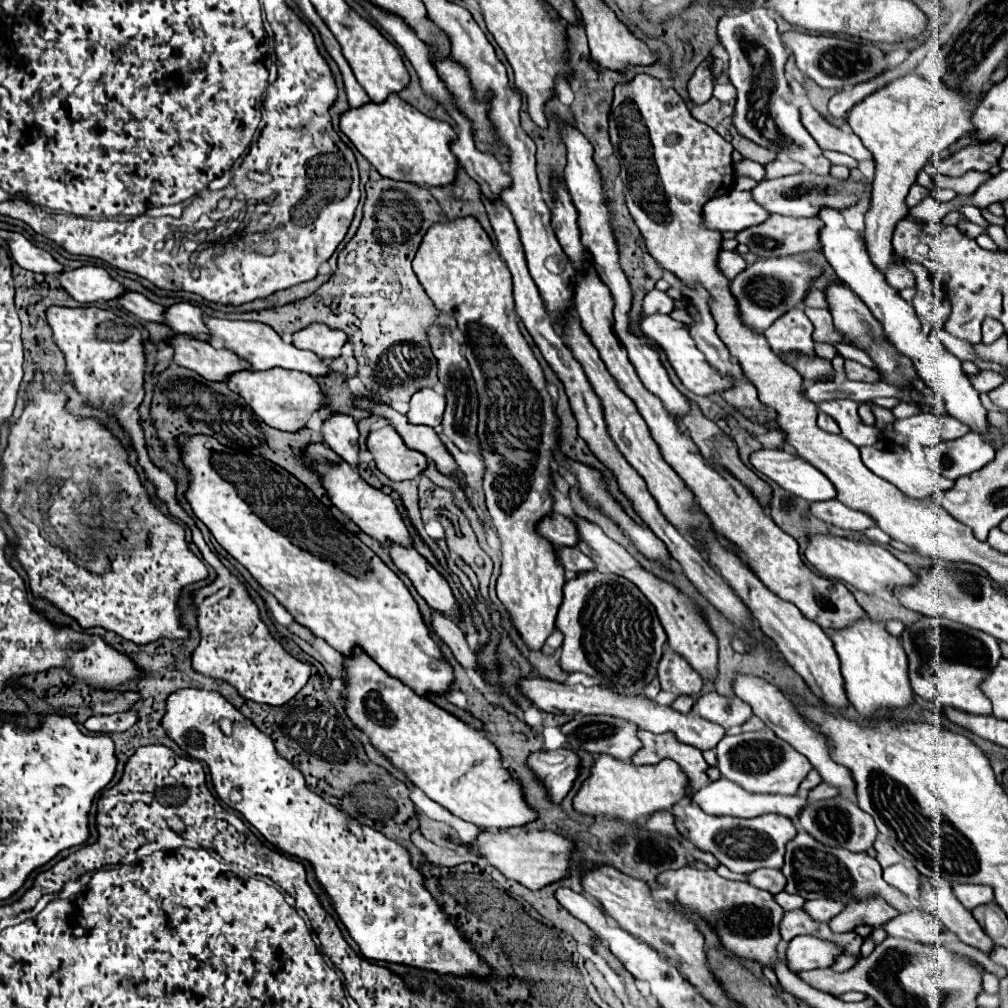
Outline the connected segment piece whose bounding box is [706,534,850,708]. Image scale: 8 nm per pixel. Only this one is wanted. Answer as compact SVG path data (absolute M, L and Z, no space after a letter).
M710 534L706 538L706 550L708 550L708 562L724 576L724 580L734 588L734 592L742 598L742 602L752 610L752 616L758 620L764 634L772 638L772 642L782 652L786 662L804 678L804 682L814 692L814 696L818 696L822 704L828 704L834 708L850 706L850 700L844 688L844 678L840 672L838 654L832 646L832 640L824 634L824 630L812 620L804 618L794 604L784 602L774 592L770 592L760 582L760 578L756 578L756 574L746 566L746 562L742 562L736 554L724 550L714 538L710 538Z

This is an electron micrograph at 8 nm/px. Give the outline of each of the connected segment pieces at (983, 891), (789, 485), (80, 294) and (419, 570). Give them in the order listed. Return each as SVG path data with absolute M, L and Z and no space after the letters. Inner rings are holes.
M956 884L954 886L956 898L968 908L974 910L980 904L988 904L994 900L990 886L974 886L974 884Z
M760 448L750 456L750 462L758 472L774 480L778 486L808 502L830 500L836 496L834 484L818 468L794 452L782 448Z
M80 266L58 274L60 286L80 304L98 300L114 300L124 294L124 286L110 278L102 266Z
M388 542L384 548L388 550L398 570L410 578L412 586L428 602L430 608L444 612L452 620L458 618L458 604L448 582L426 562L424 556L420 556L414 548L396 546L396 542Z

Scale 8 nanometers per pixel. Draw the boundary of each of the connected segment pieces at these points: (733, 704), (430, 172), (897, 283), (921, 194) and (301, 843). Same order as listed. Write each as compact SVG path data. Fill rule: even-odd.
M708 692L696 700L692 712L728 730L744 724L750 718L752 708L746 702L740 702L740 698L724 698L718 692Z
M390 94L384 102L366 102L360 108L348 108L340 114L340 130L350 138L358 152L386 178L410 180L426 186L444 186L456 178L456 156L450 152L450 140L456 132L450 124L434 120Z
M894 264L886 270L886 282L894 288L894 290L904 290L904 288L912 288L916 286L914 282L914 274L908 272L902 264Z
M912 184L912 186L910 186L910 192L908 192L908 196L906 196L906 206L908 206L908 208L914 208L914 206L920 204L926 196L930 196L930 190L928 190L928 188L924 188L924 186L920 186L920 184Z
M196 688L176 690L168 696L160 724L190 758L208 764L214 790L230 808L238 810L278 850L312 862L316 878L368 960L402 962L458 976L488 976L492 972L424 890L422 874L410 864L406 848L376 830L366 830L364 838L352 834L350 820L310 792L300 770L278 756L272 740L222 694ZM220 718L232 722L230 736L220 730ZM232 790L240 790L240 802L230 800ZM428 934L436 934L436 946L428 946Z

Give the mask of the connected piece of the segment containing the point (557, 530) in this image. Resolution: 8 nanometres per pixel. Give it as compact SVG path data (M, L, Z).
M552 512L538 522L538 534L554 546L576 546L580 540L574 522L558 512Z

